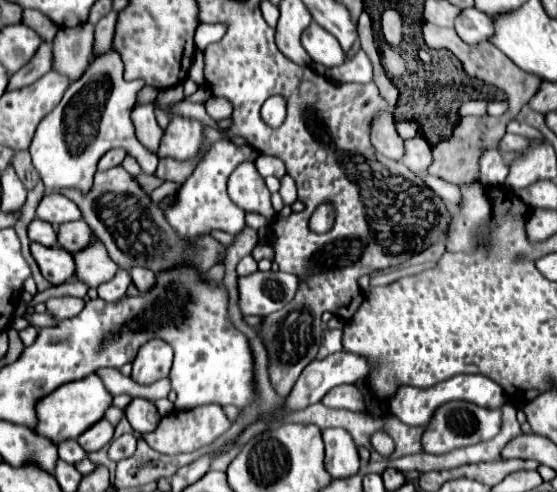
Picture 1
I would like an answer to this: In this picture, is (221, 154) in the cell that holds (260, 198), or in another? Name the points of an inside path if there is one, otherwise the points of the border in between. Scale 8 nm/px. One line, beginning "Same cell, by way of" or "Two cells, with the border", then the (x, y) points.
Two cells, with the border (246, 213), (229, 198), (227, 182), (232, 169), (235, 169), (236, 165), (244, 161), (254, 160)

